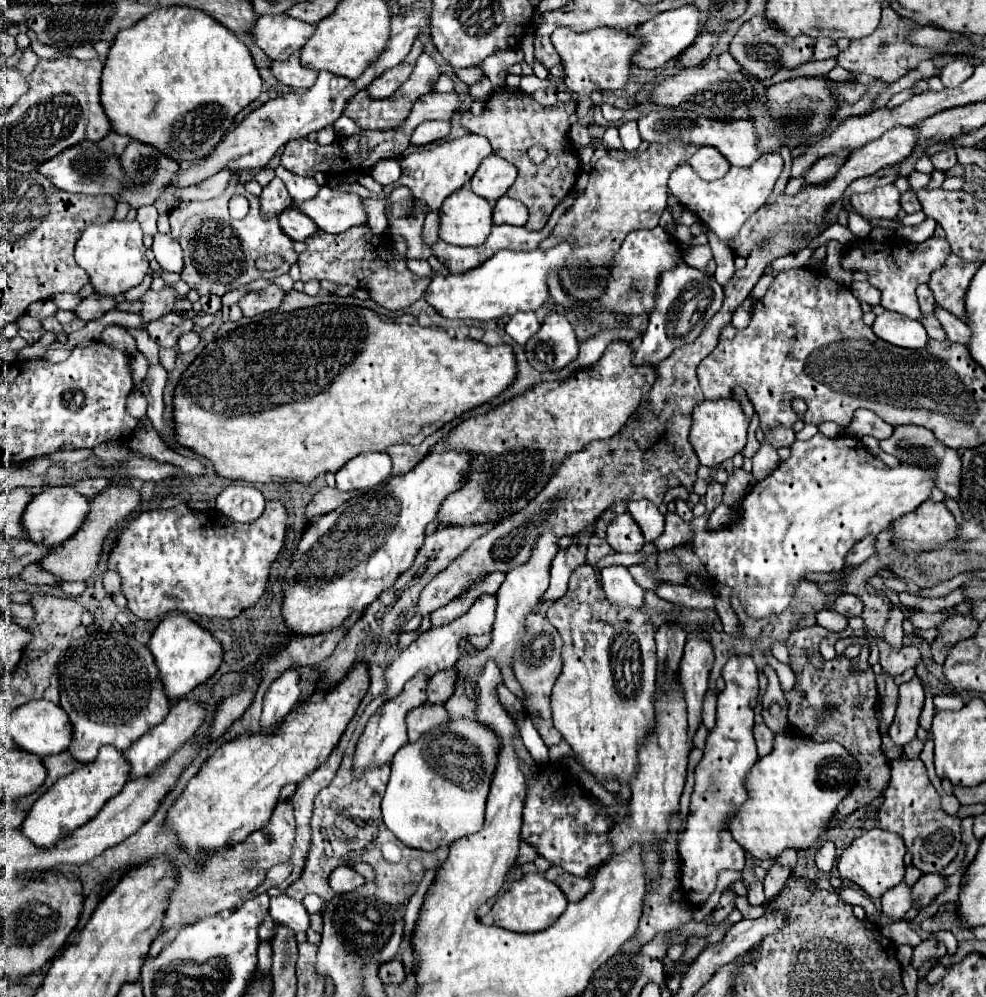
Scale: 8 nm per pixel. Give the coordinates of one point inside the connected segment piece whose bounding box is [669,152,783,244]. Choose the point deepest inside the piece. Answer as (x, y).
(723, 205)

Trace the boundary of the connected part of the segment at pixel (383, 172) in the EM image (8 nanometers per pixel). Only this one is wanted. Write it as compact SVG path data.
M385 158L385 160L379 160L373 168L371 168L371 176L381 184L381 186L387 186L387 184L395 184L399 178L401 178L401 166L395 158Z

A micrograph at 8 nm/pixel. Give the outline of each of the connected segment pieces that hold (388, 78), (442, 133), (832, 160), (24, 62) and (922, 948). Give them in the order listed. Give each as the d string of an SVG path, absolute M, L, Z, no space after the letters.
M415 40L415 44L413 44L411 52L407 54L407 58L405 58L399 66L391 68L389 72L385 72L381 78L373 80L371 86L367 88L367 94L369 94L371 98L377 98L377 100L391 96L391 94L409 78L409 74L413 72L415 62L417 62L417 58L419 58L419 54L423 54L423 44L421 44L419 40Z
M423 122L417 126L417 130L411 136L413 146L425 146L437 140L443 140L451 130L449 122Z
M841 152L841 156L825 156L821 160L817 160L817 164L813 164L813 168L809 168L807 176L805 176L805 184L823 184L827 180L833 178L833 174L845 164L847 156L845 152Z
M27 48L27 50L21 54L21 58L19 58L19 62L15 64L15 68L17 68L19 72L23 72L23 74L29 74L29 72L33 72L35 64L37 64L37 54L33 54L33 52Z
M929 938L929 940L923 940L915 950L913 950L913 966L919 970L921 964L929 958L943 958L947 954L947 948L943 942L939 942L937 938Z

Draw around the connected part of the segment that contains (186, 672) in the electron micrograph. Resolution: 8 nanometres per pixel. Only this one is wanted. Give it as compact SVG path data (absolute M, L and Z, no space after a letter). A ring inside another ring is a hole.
M173 614L161 620L151 636L149 648L151 648L151 654L155 656L159 676L171 700L185 698L195 686L211 678L219 670L223 660L223 644L209 630L201 628L185 614Z

